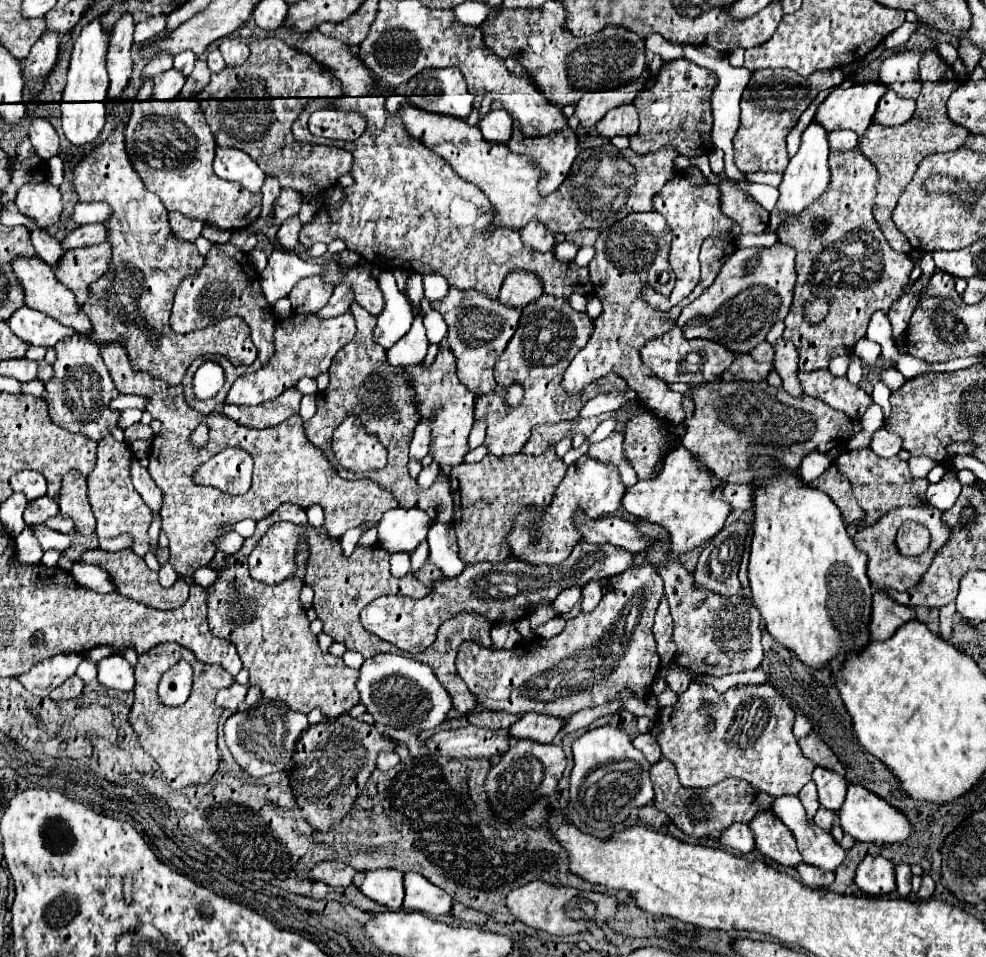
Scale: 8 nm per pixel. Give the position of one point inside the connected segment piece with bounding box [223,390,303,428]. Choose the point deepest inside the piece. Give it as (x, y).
(273, 412)

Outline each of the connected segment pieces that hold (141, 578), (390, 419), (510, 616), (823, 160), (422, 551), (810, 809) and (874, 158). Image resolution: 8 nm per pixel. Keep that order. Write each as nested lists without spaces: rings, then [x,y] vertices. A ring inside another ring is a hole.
[[[129,548],[119,550],[119,552],[89,550],[89,552],[85,552],[85,554],[81,556],[81,562],[87,562],[87,564],[95,564],[95,566],[105,568],[105,570],[111,574],[113,582],[117,584],[119,594],[123,594],[123,596],[127,596],[127,598],[131,598],[131,600],[135,600],[135,602],[141,602],[141,604],[145,604],[145,606],[149,606],[149,608],[173,610],[173,608],[183,606],[185,600],[187,600],[187,596],[189,596],[189,584],[187,584],[185,580],[181,580],[181,578],[179,578],[179,580],[175,582],[175,586],[171,586],[171,588],[159,586],[159,582],[157,582],[157,572],[149,570],[147,564],[145,564],[145,560],[139,558],[139,556],[137,556],[133,550],[129,550]]]
[[[351,304],[351,314],[355,316],[357,322],[357,334],[355,338],[345,344],[333,358],[333,364],[329,368],[331,382],[327,390],[317,394],[317,412],[311,420],[303,424],[305,436],[311,444],[323,450],[323,454],[329,458],[331,464],[335,464],[335,454],[331,450],[331,436],[333,430],[347,418],[349,414],[355,414],[365,430],[369,434],[375,434],[379,442],[387,450],[387,466],[377,472],[365,472],[359,478],[369,478],[377,482],[379,486],[387,488],[393,492],[393,496],[399,500],[403,508],[419,508],[429,514],[431,522],[441,522],[441,524],[451,524],[453,522],[453,496],[449,482],[443,482],[443,478],[449,478],[447,474],[441,474],[431,488],[421,488],[407,470],[407,460],[409,460],[409,442],[413,438],[413,430],[419,422],[419,412],[415,410],[415,390],[411,388],[411,382],[405,374],[403,368],[391,366],[387,362],[387,352],[371,340],[373,328],[375,328],[375,316],[367,314],[359,304]]]
[[[579,542],[571,556],[559,566],[533,566],[523,560],[509,558],[501,564],[481,562],[479,566],[465,566],[459,578],[443,578],[439,580],[429,598],[413,600],[407,596],[381,596],[367,604],[361,612],[361,624],[377,634],[381,640],[397,646],[403,652],[417,654],[429,648],[435,642],[435,634],[439,626],[451,616],[467,610],[475,614],[483,614],[491,624],[513,622],[529,616],[535,608],[543,604],[551,604],[557,594],[565,588],[577,586],[583,588],[591,580],[605,580],[615,574],[625,572],[633,564],[633,554],[627,550],[619,550],[617,546],[607,544],[583,544]]]
[[[811,120],[811,124],[803,130],[801,134],[801,146],[799,152],[789,160],[789,166],[785,168],[785,176],[783,182],[779,186],[779,202],[775,206],[775,210],[771,212],[771,232],[763,234],[763,236],[755,236],[755,234],[741,234],[737,238],[737,246],[773,246],[777,242],[777,228],[781,226],[781,222],[787,216],[795,216],[801,210],[805,210],[811,202],[815,202],[823,190],[827,188],[829,182],[829,166],[827,166],[827,156],[829,156],[829,142],[827,142],[827,130],[817,122]]]
[[[421,542],[411,554],[411,572],[417,572],[427,562],[427,556],[429,556],[429,546],[427,542]]]
[[[815,782],[805,784],[805,786],[801,788],[801,792],[799,792],[799,798],[801,798],[801,802],[803,802],[803,806],[805,806],[805,810],[807,810],[809,818],[813,818],[815,810],[819,808],[819,800],[817,800],[817,788],[815,788]]]
[[[927,50],[923,54],[923,60],[919,62],[921,66],[921,94],[917,98],[917,110],[909,122],[903,126],[885,127],[871,123],[861,140],[861,152],[863,156],[877,168],[879,172],[879,182],[877,182],[877,196],[875,196],[875,206],[873,206],[873,216],[879,224],[879,228],[885,234],[885,240],[889,246],[897,252],[909,254],[911,246],[899,230],[895,230],[895,224],[891,222],[891,210],[895,208],[895,202],[899,200],[899,194],[907,188],[911,182],[919,162],[935,152],[949,152],[957,150],[963,146],[963,140],[969,136],[969,132],[957,124],[953,124],[947,116],[945,102],[949,100],[949,94],[961,86],[961,80],[951,72],[951,66],[941,60],[941,56],[935,50]],[[951,74],[951,76],[949,76]]]

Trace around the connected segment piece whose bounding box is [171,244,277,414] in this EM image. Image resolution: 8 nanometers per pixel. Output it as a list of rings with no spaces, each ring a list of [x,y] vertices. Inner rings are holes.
[[[221,244],[221,246],[213,246],[209,250],[209,254],[205,256],[203,262],[203,270],[197,272],[197,276],[193,278],[185,278],[177,292],[175,292],[175,304],[173,304],[173,312],[171,312],[171,322],[201,322],[201,312],[203,310],[225,310],[229,316],[239,316],[243,318],[249,326],[251,326],[251,336],[253,336],[253,344],[257,348],[257,360],[251,366],[231,366],[227,364],[225,358],[218,358],[214,355],[206,355],[198,358],[189,366],[185,378],[183,378],[183,386],[185,386],[185,398],[187,404],[191,408],[195,408],[201,414],[209,414],[215,412],[217,406],[225,400],[223,396],[227,394],[227,390],[231,388],[231,384],[247,372],[255,372],[261,366],[265,366],[273,354],[273,330],[275,330],[275,314],[271,312],[271,306],[267,304],[267,300],[263,298],[263,290],[259,286],[259,274],[255,272],[255,268],[249,264],[249,256],[245,252],[241,252],[239,248],[235,248],[233,244]],[[207,360],[217,362],[223,372],[225,372],[225,384],[219,390],[219,394],[215,398],[209,400],[197,400],[193,394],[193,374],[201,364]]]

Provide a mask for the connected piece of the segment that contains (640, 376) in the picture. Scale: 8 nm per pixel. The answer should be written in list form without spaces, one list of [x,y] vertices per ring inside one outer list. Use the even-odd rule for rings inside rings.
[[[659,212],[629,214],[627,218],[615,222],[613,226],[601,230],[595,242],[597,254],[589,264],[589,274],[591,282],[595,284],[595,294],[603,304],[603,314],[601,318],[595,320],[595,330],[587,346],[573,358],[573,362],[565,370],[563,388],[567,390],[567,394],[577,394],[585,386],[589,386],[595,378],[615,372],[627,382],[629,388],[637,392],[639,402],[649,406],[649,410],[655,412],[659,418],[665,418],[675,424],[683,422],[683,396],[671,392],[665,382],[655,378],[655,374],[651,374],[647,366],[639,362],[639,346],[659,336],[661,332],[673,328],[675,326],[673,320],[685,306],[683,302],[679,302],[671,310],[661,312],[643,300],[643,288],[651,280],[655,280],[657,256],[663,254],[661,250],[669,250],[671,238],[673,238],[671,228],[667,226],[665,218]]]

